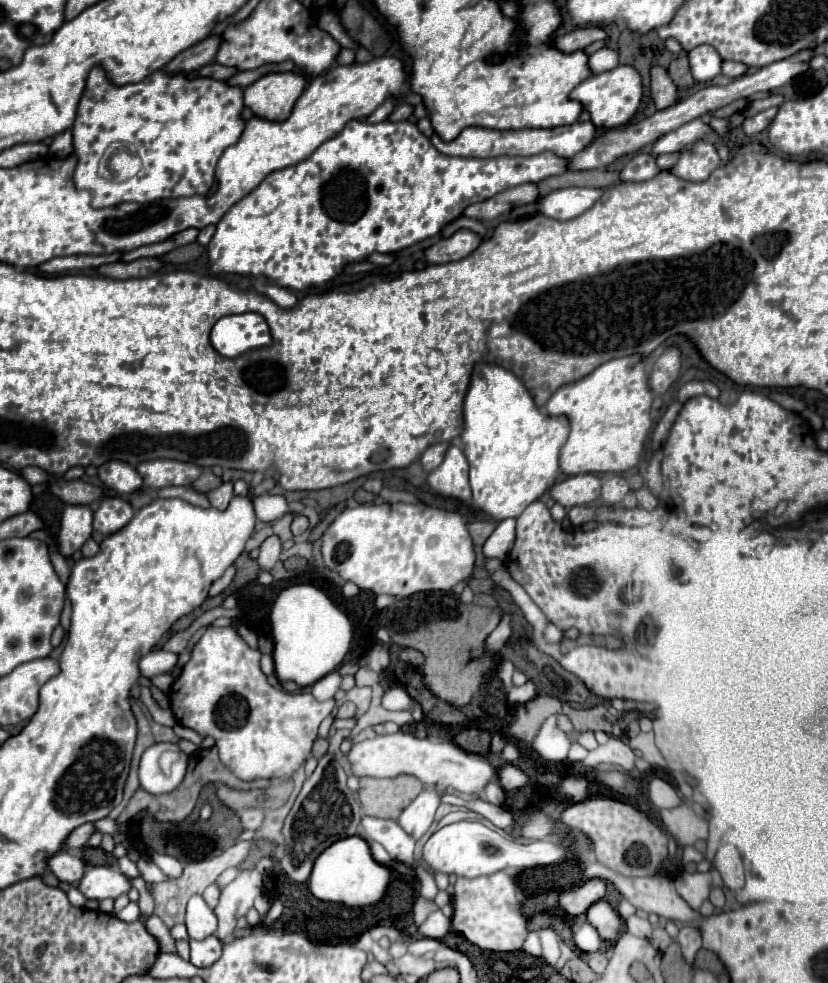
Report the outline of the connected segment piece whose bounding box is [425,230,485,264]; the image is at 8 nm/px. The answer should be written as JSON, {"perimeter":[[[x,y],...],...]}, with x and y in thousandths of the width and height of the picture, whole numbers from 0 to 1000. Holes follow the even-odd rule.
{"perimeter":[[[552,234],[545,242],[533,242],[525,250],[513,256],[518,269],[537,269],[566,260],[586,242],[569,234]],[[579,242],[579,246],[576,246]]]}

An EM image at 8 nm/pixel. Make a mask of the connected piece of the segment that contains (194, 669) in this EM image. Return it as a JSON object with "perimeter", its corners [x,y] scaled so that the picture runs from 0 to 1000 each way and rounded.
{"perimeter":[[[252,637],[243,651],[236,655],[231,671],[221,678],[216,690],[204,702],[207,724],[216,737],[236,743],[243,751],[257,749],[264,757],[267,775],[289,791],[289,793],[310,793],[310,791],[337,791],[347,793],[351,787],[366,779],[376,767],[376,759],[383,751],[383,741],[390,730],[395,730],[405,718],[405,712],[385,714],[373,704],[349,706],[335,702],[322,694],[322,688],[313,680],[315,663],[296,655],[284,639],[262,639]]]}

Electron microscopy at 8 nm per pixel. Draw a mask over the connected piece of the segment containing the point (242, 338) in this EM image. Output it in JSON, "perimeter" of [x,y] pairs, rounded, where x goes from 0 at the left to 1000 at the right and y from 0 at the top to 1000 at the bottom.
{"perimeter":[[[310,317],[277,319],[260,328],[255,334],[255,352],[272,364],[286,364],[308,354],[330,348],[320,323]]]}

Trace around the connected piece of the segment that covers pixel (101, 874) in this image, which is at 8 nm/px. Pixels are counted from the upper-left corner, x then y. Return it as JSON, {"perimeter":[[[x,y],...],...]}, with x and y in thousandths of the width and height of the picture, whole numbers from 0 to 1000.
{"perimeter":[[[105,881],[95,895],[95,907],[107,916],[141,914],[153,909],[156,903],[156,895],[134,881]]]}

